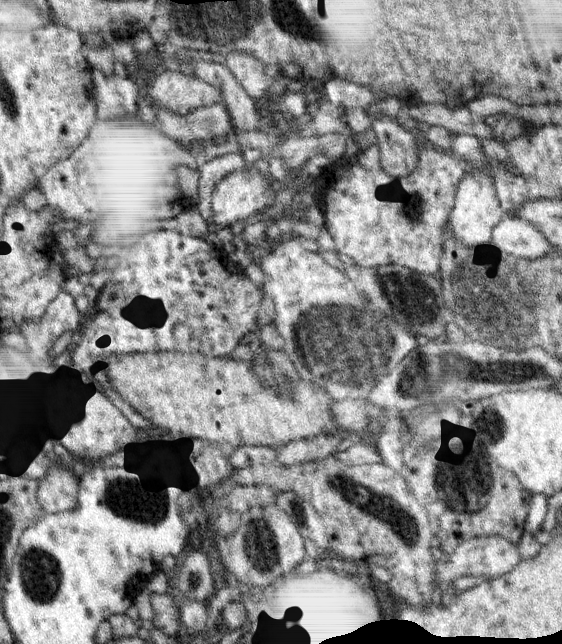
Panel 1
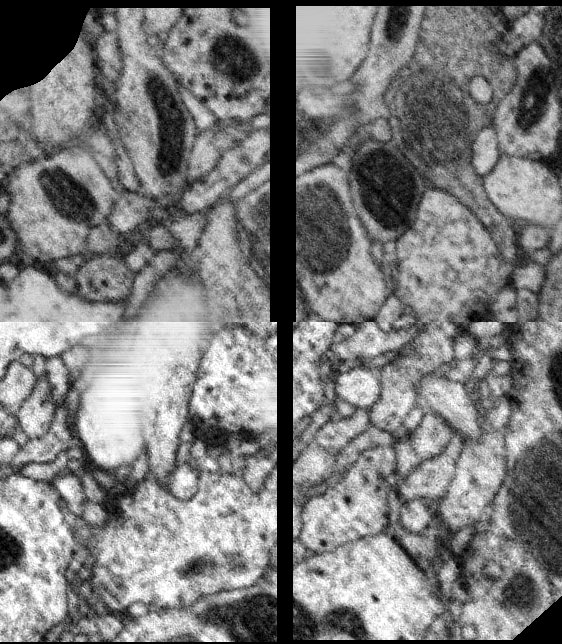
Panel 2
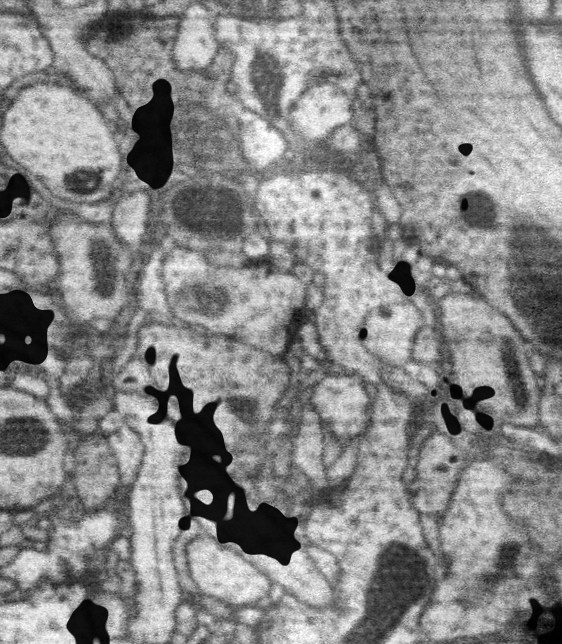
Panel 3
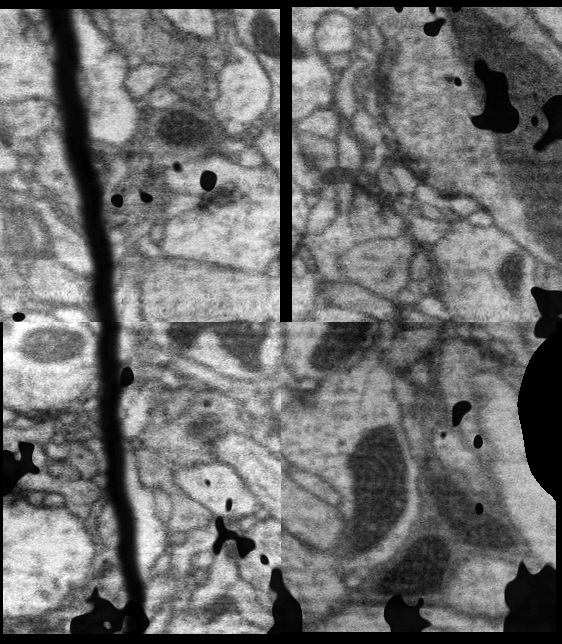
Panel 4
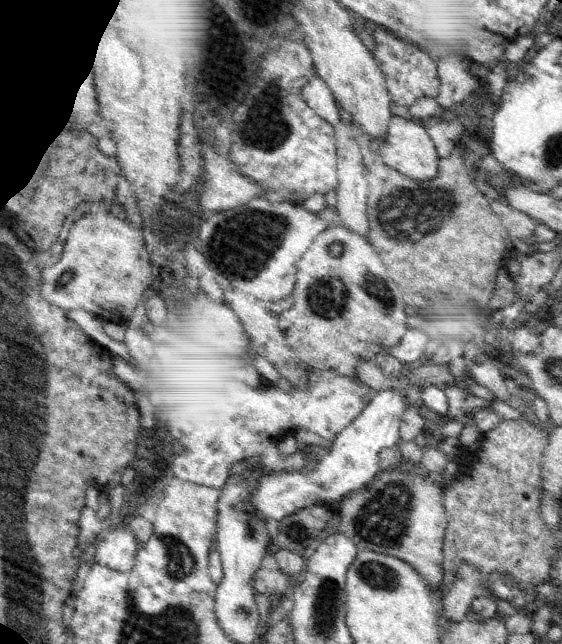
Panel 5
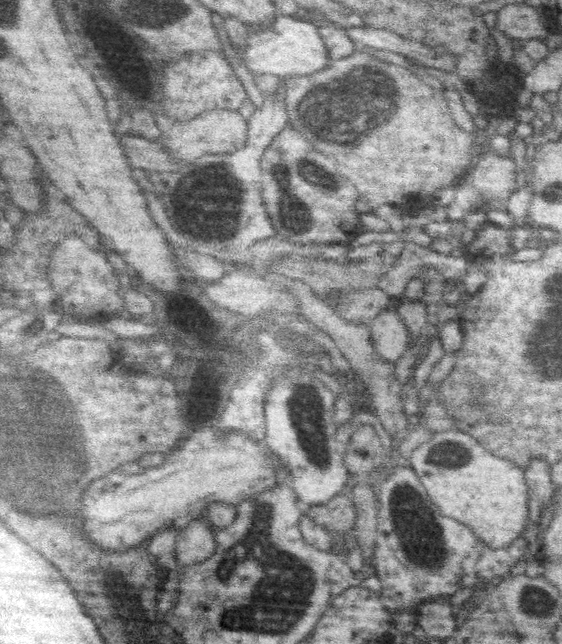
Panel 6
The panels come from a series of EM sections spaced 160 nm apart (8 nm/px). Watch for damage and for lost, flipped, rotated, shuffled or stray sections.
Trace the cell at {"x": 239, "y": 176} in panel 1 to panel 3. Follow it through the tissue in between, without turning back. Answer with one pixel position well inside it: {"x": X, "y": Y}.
{"x": 343, "y": 406}

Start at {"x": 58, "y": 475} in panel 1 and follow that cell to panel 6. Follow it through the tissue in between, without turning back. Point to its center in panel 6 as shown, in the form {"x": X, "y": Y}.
{"x": 520, "y": 21}

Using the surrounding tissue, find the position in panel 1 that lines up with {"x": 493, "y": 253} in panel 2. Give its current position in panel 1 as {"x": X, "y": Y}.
{"x": 413, "y": 177}

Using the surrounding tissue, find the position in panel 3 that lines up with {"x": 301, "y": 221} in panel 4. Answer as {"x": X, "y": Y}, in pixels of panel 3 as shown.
{"x": 295, "y": 288}

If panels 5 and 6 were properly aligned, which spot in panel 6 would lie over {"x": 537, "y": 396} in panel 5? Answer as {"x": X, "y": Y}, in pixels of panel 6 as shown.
{"x": 527, "y": 225}

